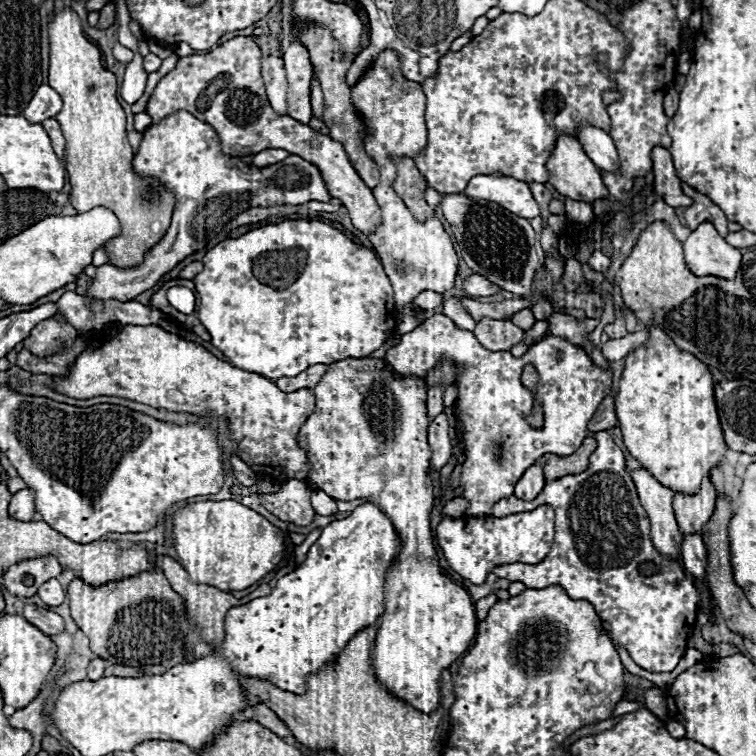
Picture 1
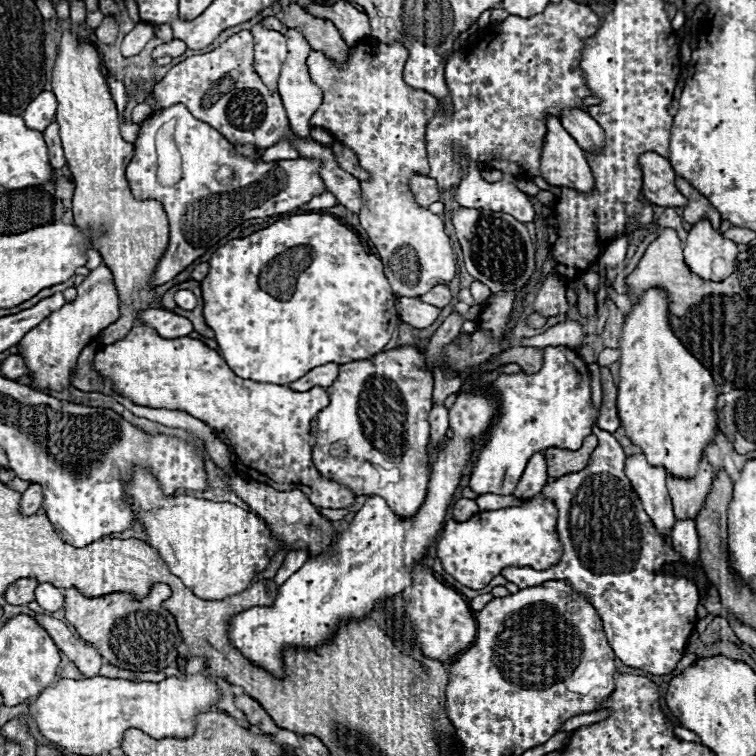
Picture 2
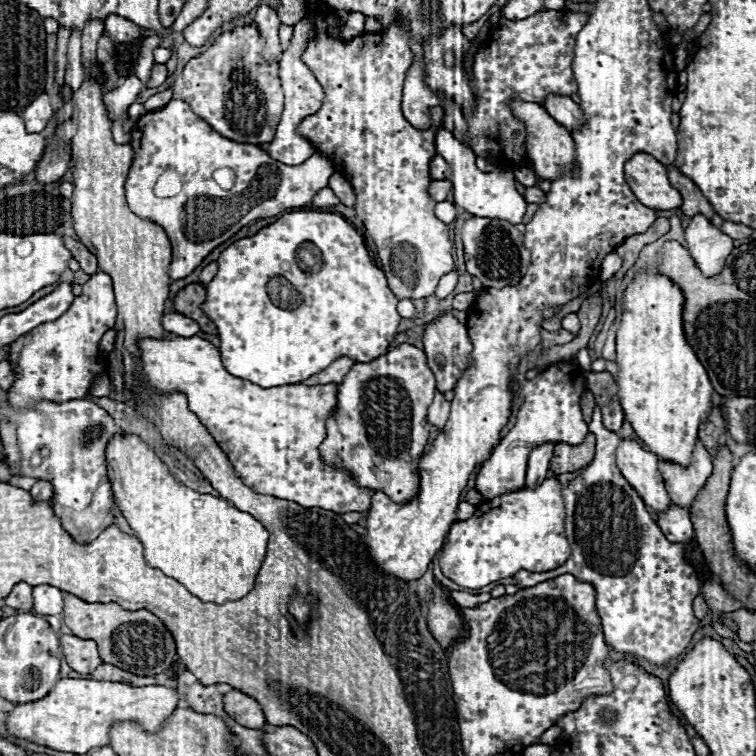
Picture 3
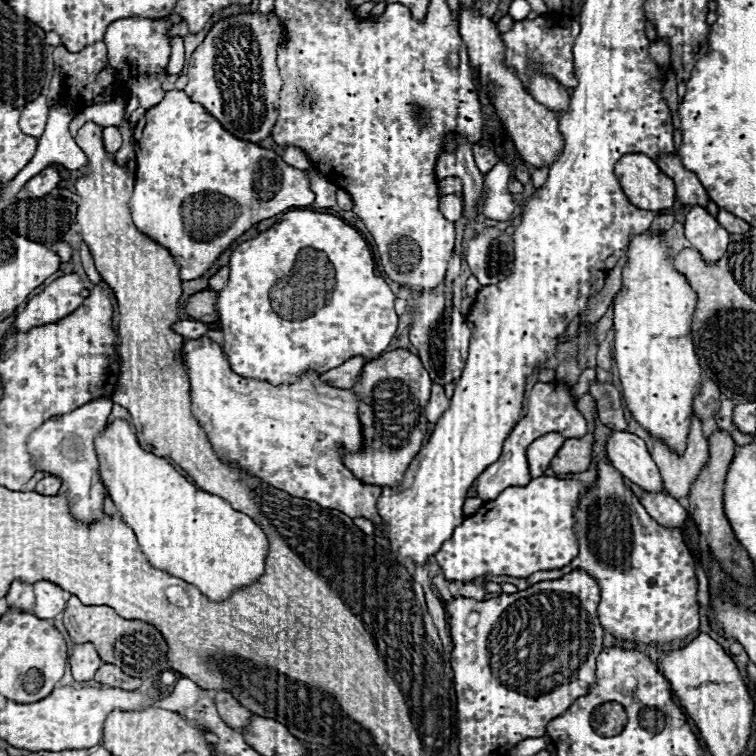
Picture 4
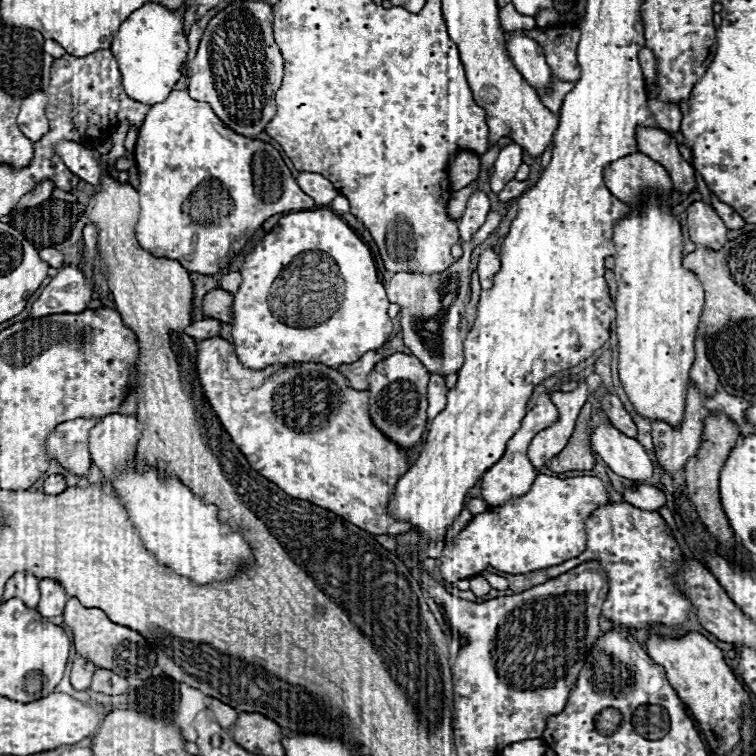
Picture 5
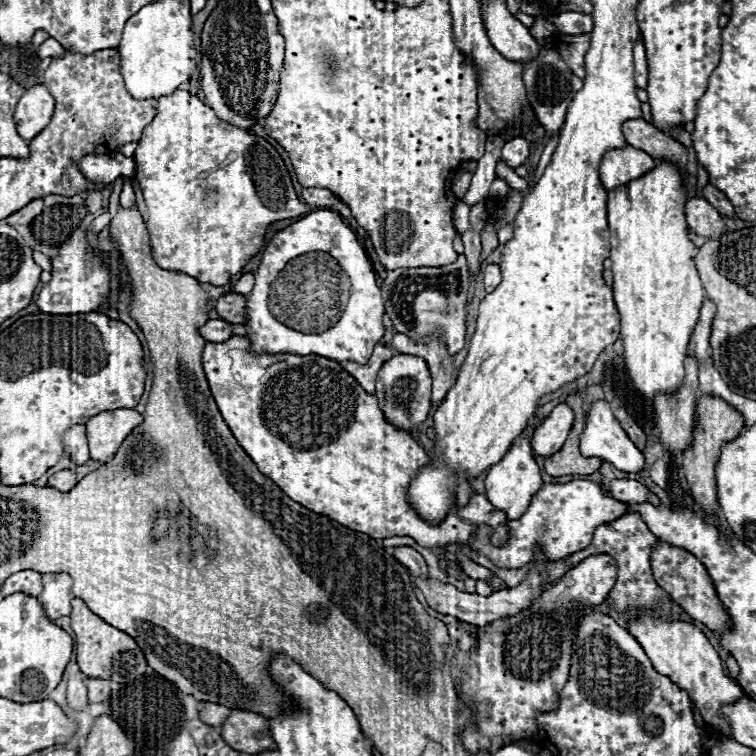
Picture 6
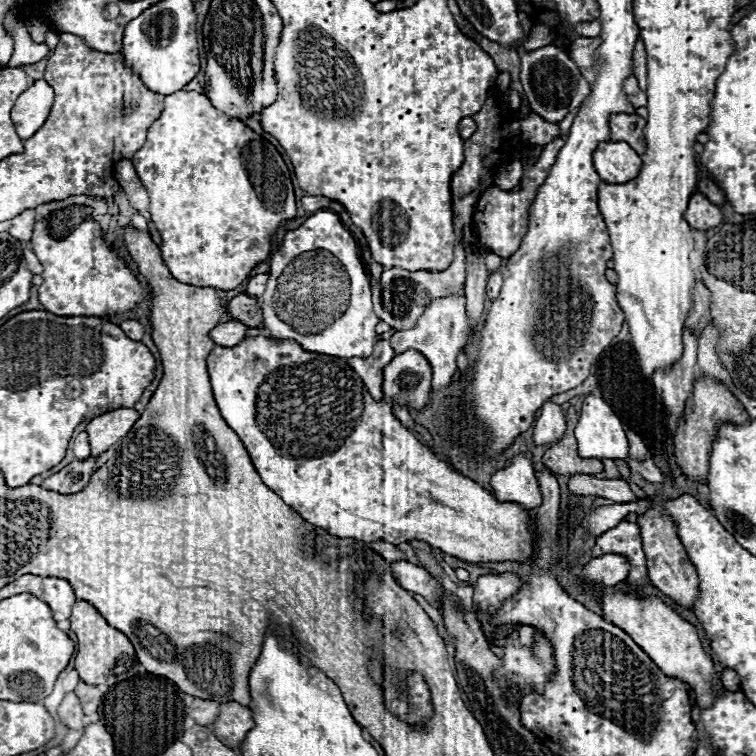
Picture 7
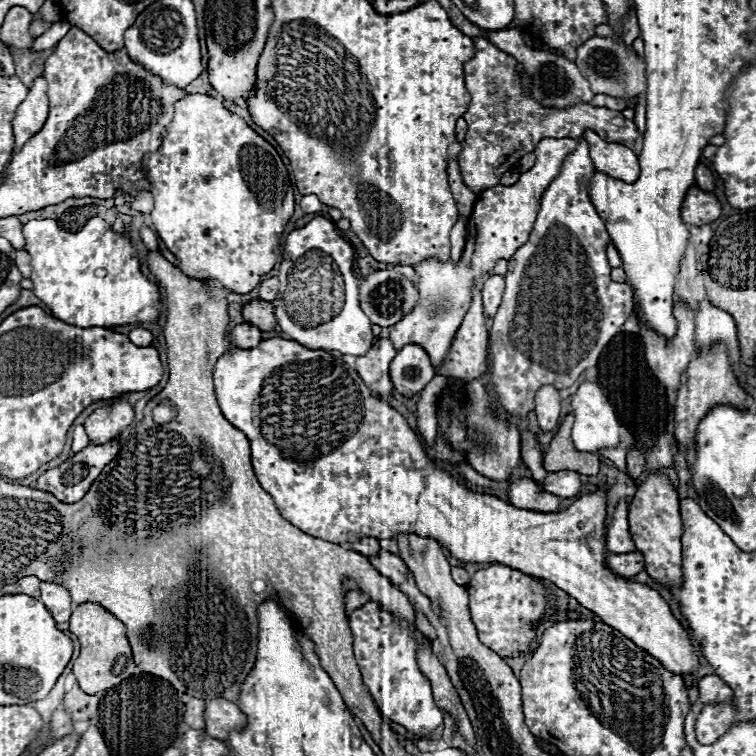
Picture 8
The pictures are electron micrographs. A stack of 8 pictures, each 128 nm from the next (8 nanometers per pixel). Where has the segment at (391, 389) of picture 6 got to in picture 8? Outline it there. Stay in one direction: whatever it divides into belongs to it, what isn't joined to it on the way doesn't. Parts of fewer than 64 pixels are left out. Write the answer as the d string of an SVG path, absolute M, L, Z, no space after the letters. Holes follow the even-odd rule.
M416 344L404 346L390 364L392 384L404 398L412 398L422 392L434 376L436 370L430 364L428 354Z

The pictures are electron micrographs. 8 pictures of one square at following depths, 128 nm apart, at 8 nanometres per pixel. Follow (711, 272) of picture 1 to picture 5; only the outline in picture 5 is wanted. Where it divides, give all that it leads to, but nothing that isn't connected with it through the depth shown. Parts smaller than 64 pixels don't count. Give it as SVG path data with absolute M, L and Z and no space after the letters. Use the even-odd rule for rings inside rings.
M694 202L686 210L686 228L688 236L696 246L710 248L710 250L720 250L724 242L728 242L726 232L728 228L724 222L718 218L718 214L712 210L712 206L704 202Z

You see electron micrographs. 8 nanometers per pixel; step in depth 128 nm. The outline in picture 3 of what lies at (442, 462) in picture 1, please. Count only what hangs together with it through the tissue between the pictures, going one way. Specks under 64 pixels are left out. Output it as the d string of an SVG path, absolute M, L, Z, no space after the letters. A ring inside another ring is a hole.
M436 392L434 402L428 408L428 422L436 428L444 428L444 424L448 420L448 414L450 414L450 402L446 402L440 392Z

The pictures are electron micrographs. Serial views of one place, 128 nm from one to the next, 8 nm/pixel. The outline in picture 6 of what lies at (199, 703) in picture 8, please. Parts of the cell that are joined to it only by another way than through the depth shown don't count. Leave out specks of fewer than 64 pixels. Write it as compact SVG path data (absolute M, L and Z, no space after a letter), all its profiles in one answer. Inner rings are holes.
M200 702L198 704L198 716L202 722L208 722L210 726L222 726L224 720L228 718L230 708L220 706L220 704L212 704L212 702Z

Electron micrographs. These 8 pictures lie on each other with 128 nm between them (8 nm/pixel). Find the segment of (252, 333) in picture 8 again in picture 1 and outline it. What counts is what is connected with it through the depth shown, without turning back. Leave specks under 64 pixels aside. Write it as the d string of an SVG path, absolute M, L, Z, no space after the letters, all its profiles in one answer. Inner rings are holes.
M64 292L64 296L56 302L58 306L58 314L60 318L70 324L72 328L76 330L100 330L104 324L110 324L110 322L120 322L120 324L156 324L156 326L162 326L166 332L178 332L178 324L176 320L168 318L164 312L160 310L154 310L146 304L140 304L140 302L120 302L120 300L94 300L94 298L86 298L86 296L80 296L76 292Z

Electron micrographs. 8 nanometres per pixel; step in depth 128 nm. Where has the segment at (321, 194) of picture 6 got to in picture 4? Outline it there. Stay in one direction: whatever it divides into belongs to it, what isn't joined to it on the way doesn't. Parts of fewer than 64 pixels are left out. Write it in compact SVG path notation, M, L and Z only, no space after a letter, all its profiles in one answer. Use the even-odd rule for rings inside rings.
M314 172L310 174L310 180L312 180L312 192L316 194L316 204L320 208L334 206L336 204L336 186L330 180L326 180Z

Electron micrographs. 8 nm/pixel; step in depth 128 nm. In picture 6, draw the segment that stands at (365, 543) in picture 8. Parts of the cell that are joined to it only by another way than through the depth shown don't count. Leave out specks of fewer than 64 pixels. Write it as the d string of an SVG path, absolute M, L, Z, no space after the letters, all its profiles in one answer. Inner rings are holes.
M408 546L394 548L394 558L396 558L402 566L406 566L412 576L416 576L416 578L418 578L418 576L420 576L420 578L428 578L426 562L424 562L424 558L422 558L416 550L412 550L412 548L408 548Z

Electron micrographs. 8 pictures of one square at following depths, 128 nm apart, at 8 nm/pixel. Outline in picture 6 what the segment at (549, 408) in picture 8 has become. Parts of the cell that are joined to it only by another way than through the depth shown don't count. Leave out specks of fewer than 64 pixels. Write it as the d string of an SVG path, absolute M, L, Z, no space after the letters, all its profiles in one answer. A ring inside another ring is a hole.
M566 402L558 404L550 412L550 416L534 430L534 436L532 436L534 456L556 454L564 446L564 442L568 438L568 432L572 428L572 422L574 422L572 408Z

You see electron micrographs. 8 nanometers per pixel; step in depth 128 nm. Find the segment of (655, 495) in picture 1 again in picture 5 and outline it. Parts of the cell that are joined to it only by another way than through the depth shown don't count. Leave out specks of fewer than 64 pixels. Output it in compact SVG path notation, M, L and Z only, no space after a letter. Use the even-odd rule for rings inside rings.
M612 424L598 426L590 436L590 444L592 444L592 450L618 476L638 480L638 482L652 478L654 464L646 454L644 446L638 440L624 436Z

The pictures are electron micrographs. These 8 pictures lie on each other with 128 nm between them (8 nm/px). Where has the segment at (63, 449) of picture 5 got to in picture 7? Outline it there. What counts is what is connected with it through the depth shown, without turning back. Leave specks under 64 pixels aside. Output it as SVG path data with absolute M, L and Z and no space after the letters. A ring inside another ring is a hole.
M80 432L76 438L74 438L74 448L72 448L74 456L78 460L84 460L90 456L90 446L88 446L88 434L86 432Z

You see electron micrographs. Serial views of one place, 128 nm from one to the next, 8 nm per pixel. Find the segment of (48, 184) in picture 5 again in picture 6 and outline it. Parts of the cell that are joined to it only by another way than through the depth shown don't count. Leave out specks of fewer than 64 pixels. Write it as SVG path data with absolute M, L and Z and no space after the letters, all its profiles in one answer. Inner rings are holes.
M36 198L28 202L24 208L20 208L18 212L14 212L12 216L8 216L8 224L30 224L42 212L42 208L44 208L42 198Z

